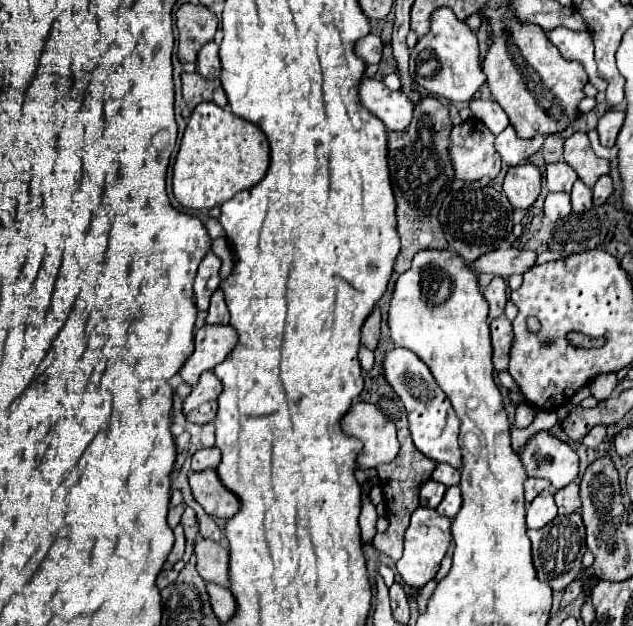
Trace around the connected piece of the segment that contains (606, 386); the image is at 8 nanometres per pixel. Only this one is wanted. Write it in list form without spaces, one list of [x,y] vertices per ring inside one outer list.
[[[603,374],[603,376],[597,376],[589,388],[591,388],[591,396],[597,398],[597,400],[607,400],[613,390],[617,386],[617,376],[615,374]]]

